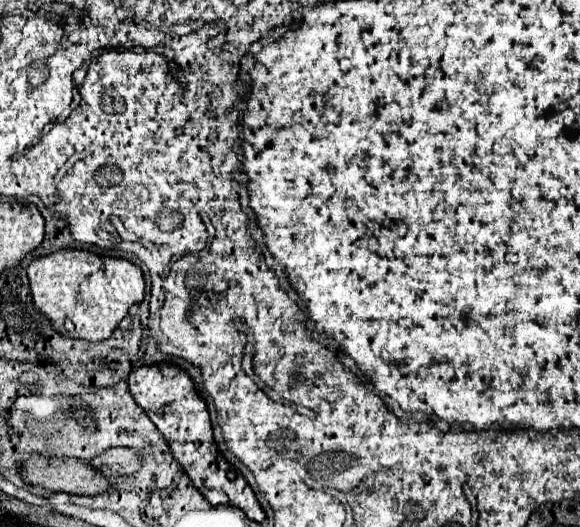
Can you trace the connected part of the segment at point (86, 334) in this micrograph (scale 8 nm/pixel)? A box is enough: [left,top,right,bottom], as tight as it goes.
[28,249,146,343]

